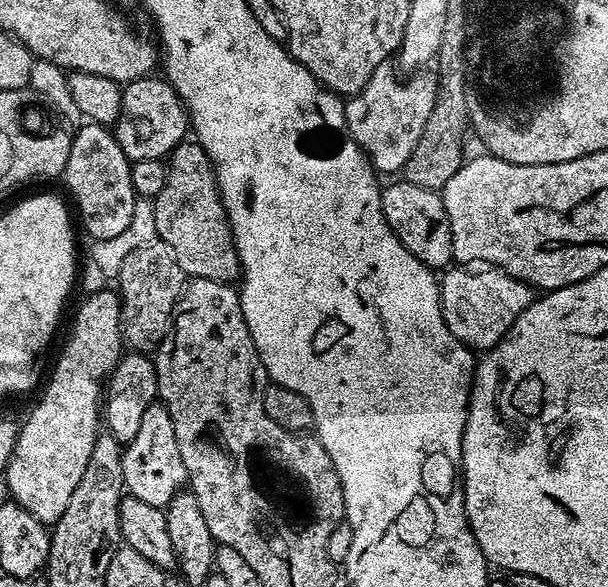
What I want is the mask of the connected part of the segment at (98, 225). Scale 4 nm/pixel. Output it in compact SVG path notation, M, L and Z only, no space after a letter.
M85 122L75 128L62 183L68 186L68 191L72 194L71 202L79 226L81 223L92 234L93 240L118 237L118 233L122 233L126 225L130 225L130 216L134 213L138 198L134 181L130 181L131 172L132 163L126 153L122 153L115 134L105 124Z

